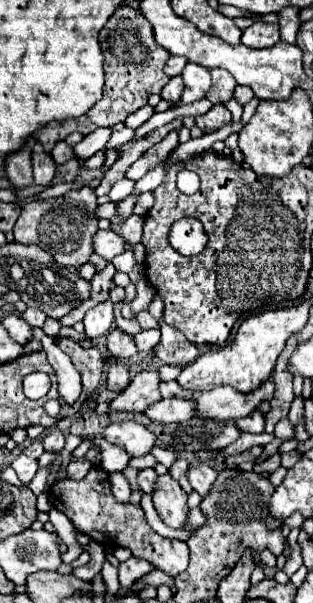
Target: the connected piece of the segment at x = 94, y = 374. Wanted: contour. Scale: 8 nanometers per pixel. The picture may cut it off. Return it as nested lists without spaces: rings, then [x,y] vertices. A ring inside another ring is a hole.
[[[57,338],[55,342],[71,358],[73,366],[81,374],[81,384],[83,384],[83,392],[81,392],[79,400],[75,404],[63,404],[61,418],[67,418],[67,416],[77,414],[79,406],[97,390],[97,386],[101,382],[101,376],[103,376],[103,370],[105,370],[105,360],[103,360],[101,352],[95,346],[85,350],[71,338]]]

